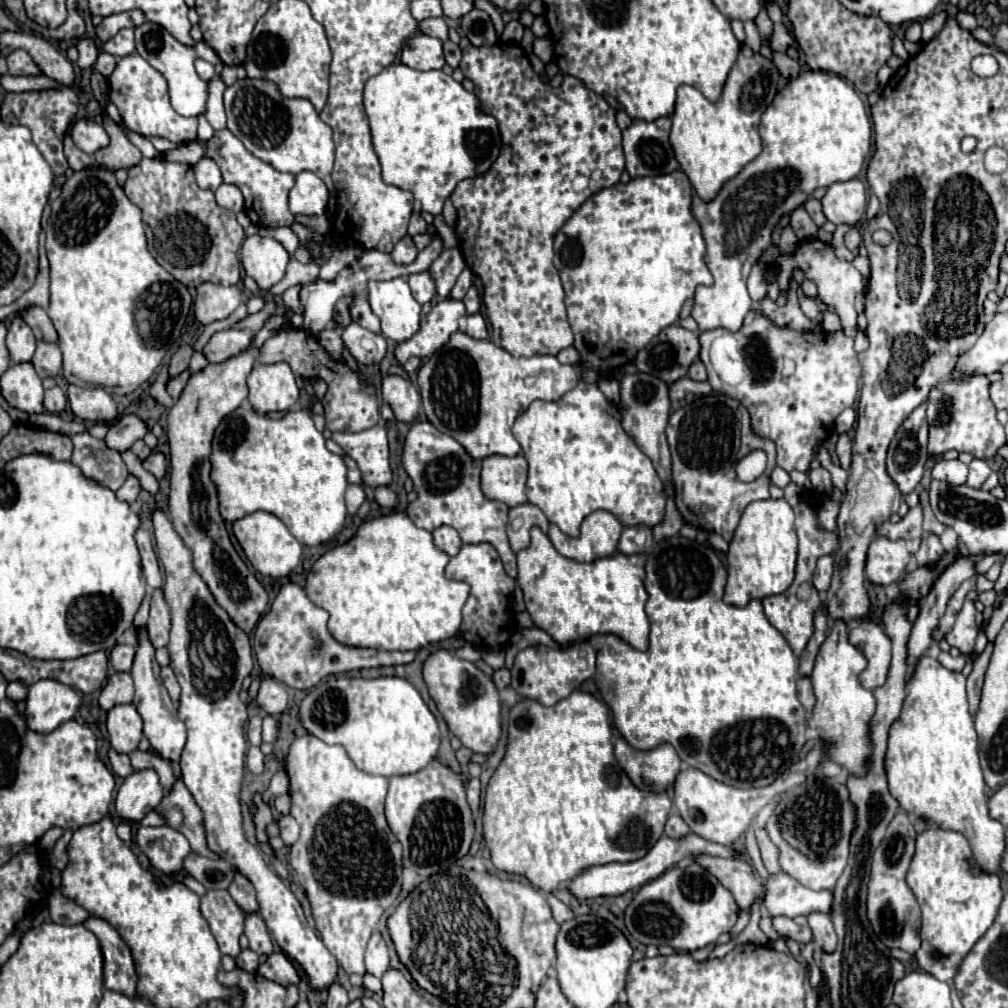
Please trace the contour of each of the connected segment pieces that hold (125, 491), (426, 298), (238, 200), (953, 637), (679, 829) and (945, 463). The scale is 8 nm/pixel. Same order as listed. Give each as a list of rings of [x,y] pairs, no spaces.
[[[128,476],[126,482],[124,482],[124,486],[122,486],[116,494],[118,494],[118,496],[122,494],[122,500],[126,500],[128,504],[132,504],[132,502],[136,500],[138,492],[140,492],[140,482],[138,482],[134,476]]]
[[[420,272],[420,274],[412,274],[408,276],[408,284],[410,284],[410,290],[416,298],[418,304],[426,304],[432,300],[432,296],[436,294],[434,290],[434,280],[430,278],[428,272]]]
[[[220,184],[216,190],[216,202],[234,212],[240,212],[244,208],[242,192],[234,184]]]
[[[972,590],[972,592],[966,596],[960,614],[956,616],[956,624],[954,624],[952,632],[946,634],[948,644],[950,644],[950,646],[956,646],[962,654],[972,652],[974,642],[976,642],[976,636],[978,636],[978,628],[976,628],[976,622],[974,622],[974,614],[976,614],[974,602],[976,602],[976,600],[978,600],[978,594]]]
[[[672,814],[668,818],[664,830],[666,830],[666,836],[670,836],[670,838],[682,838],[682,836],[686,836],[690,832],[690,828],[686,826],[686,822],[678,814]]]
[[[940,458],[940,460],[936,460],[936,464],[932,468],[932,478],[950,482],[954,486],[964,484],[966,476],[968,476],[968,466],[964,462],[960,462],[958,458],[956,460],[944,460],[944,458]]]

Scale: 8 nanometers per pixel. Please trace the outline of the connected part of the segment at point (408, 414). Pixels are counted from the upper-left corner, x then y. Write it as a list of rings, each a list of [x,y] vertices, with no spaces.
[[[386,376],[382,382],[382,398],[390,404],[396,420],[412,424],[420,412],[420,394],[410,380]]]

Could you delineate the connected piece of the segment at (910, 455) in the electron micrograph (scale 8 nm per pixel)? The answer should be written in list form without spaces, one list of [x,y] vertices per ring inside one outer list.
[[[920,404],[898,428],[890,444],[888,476],[896,482],[902,496],[912,492],[922,480],[924,464],[928,460],[926,442],[928,442],[926,404]]]

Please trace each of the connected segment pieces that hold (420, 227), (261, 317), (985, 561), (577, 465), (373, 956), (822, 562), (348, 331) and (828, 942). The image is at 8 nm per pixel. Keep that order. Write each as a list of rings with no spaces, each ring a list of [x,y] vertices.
[[[414,210],[412,212],[412,218],[410,218],[410,226],[408,226],[408,234],[410,236],[416,236],[416,234],[422,234],[422,232],[426,232],[426,222],[424,222],[424,218],[420,216],[420,212],[418,210]]]
[[[266,304],[258,314],[252,314],[252,316],[246,316],[244,320],[240,320],[236,324],[236,328],[252,328],[254,332],[262,328],[262,324],[272,316],[276,314],[276,304]]]
[[[1001,553],[993,554],[981,559],[976,559],[976,571],[977,573],[985,575],[994,563],[1002,562],[1003,560],[1004,556]]]
[[[578,382],[578,386],[570,392],[566,392],[560,400],[556,402],[544,402],[544,400],[534,400],[514,422],[512,426],[512,434],[514,438],[520,442],[520,446],[524,448],[524,456],[528,460],[528,480],[526,480],[526,498],[536,504],[544,514],[546,518],[556,524],[564,534],[578,534],[578,526],[582,524],[582,518],[586,518],[586,514],[598,510],[598,508],[604,508],[604,510],[610,510],[612,514],[616,514],[620,518],[620,522],[624,526],[636,526],[636,524],[646,524],[646,526],[656,526],[662,516],[664,516],[664,504],[666,504],[666,494],[664,494],[664,488],[662,488],[662,482],[650,462],[650,458],[636,446],[634,438],[622,428],[622,422],[620,422],[622,414],[620,414],[620,408],[610,404],[606,400],[606,396],[600,392],[600,388],[596,384],[586,384],[586,382]]]
[[[378,930],[372,932],[368,946],[366,946],[366,972],[374,974],[374,976],[382,976],[388,970],[388,948],[386,942],[382,938],[382,934]]]
[[[822,556],[818,560],[816,572],[814,572],[814,588],[824,594],[830,588],[830,580],[832,580],[832,572],[834,572],[834,558],[832,556]]]
[[[350,322],[344,328],[342,340],[348,346],[350,354],[362,366],[378,364],[384,358],[384,354],[386,354],[386,338],[382,334],[376,334],[376,332],[366,330],[358,322]]]
[[[810,914],[808,916],[808,926],[812,928],[812,942],[816,946],[820,946],[824,952],[832,954],[836,950],[836,944],[838,944],[838,938],[836,938],[836,932],[834,932],[834,924],[830,920],[828,914]]]

